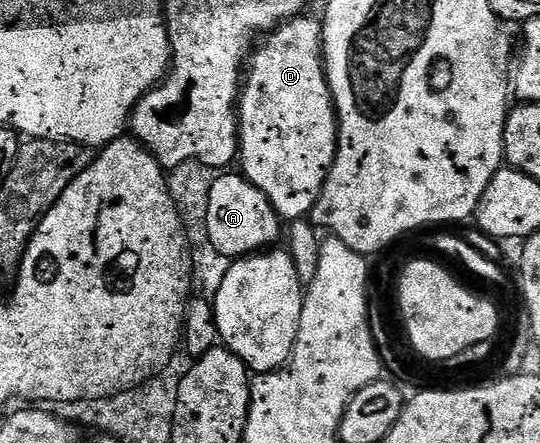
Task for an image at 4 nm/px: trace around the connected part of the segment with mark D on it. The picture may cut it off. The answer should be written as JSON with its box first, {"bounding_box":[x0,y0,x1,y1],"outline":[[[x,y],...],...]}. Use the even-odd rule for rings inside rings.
{"bounding_box":[236,17,338,220],"outline":[[[317,17],[292,18],[265,35],[264,41],[249,59],[248,73],[236,109],[241,173],[256,188],[260,188],[264,196],[268,196],[279,218],[291,220],[307,217],[318,203],[338,151],[338,112],[334,109],[334,97],[330,95],[330,85],[326,79],[326,63],[322,57],[322,24]]]}

